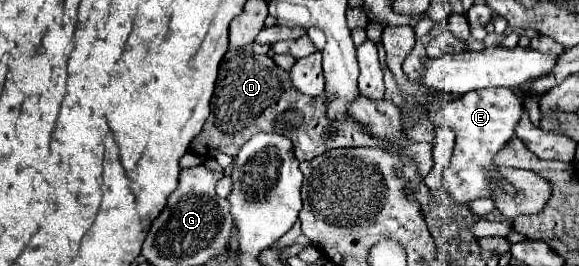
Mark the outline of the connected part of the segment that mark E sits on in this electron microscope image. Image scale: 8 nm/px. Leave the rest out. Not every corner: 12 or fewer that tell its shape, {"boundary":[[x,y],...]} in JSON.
{"boundary":[[509,87],[447,101],[435,133],[455,131],[443,183],[457,203],[493,195],[495,155],[523,101]]}

